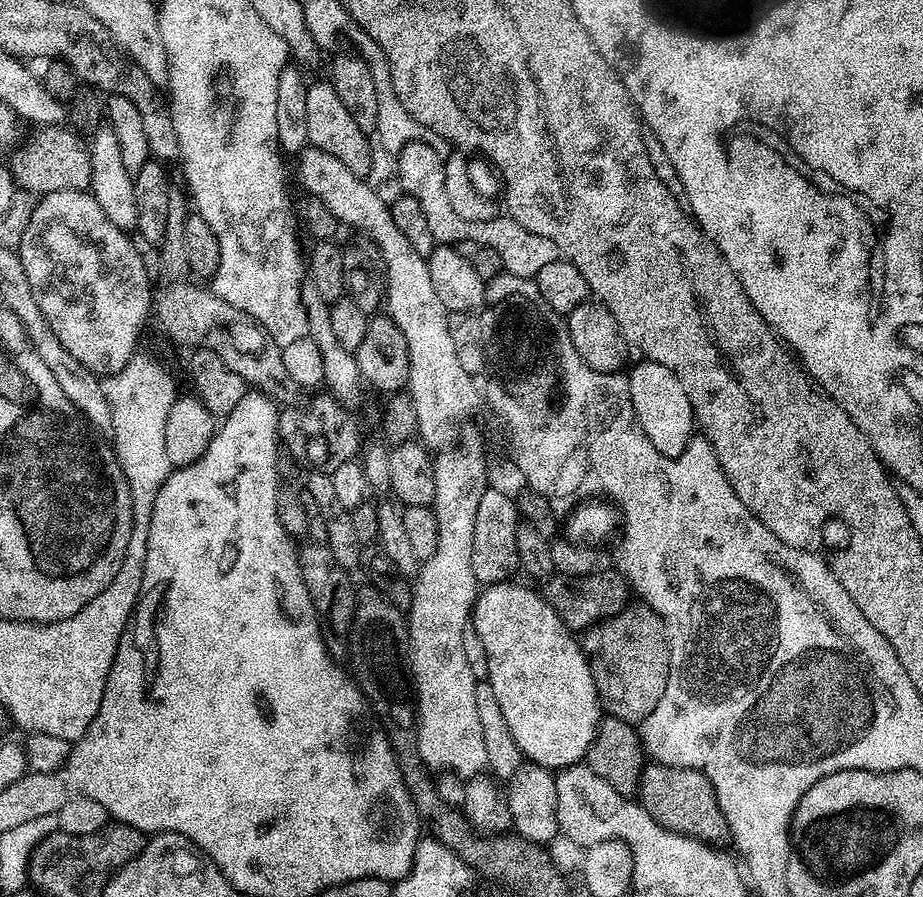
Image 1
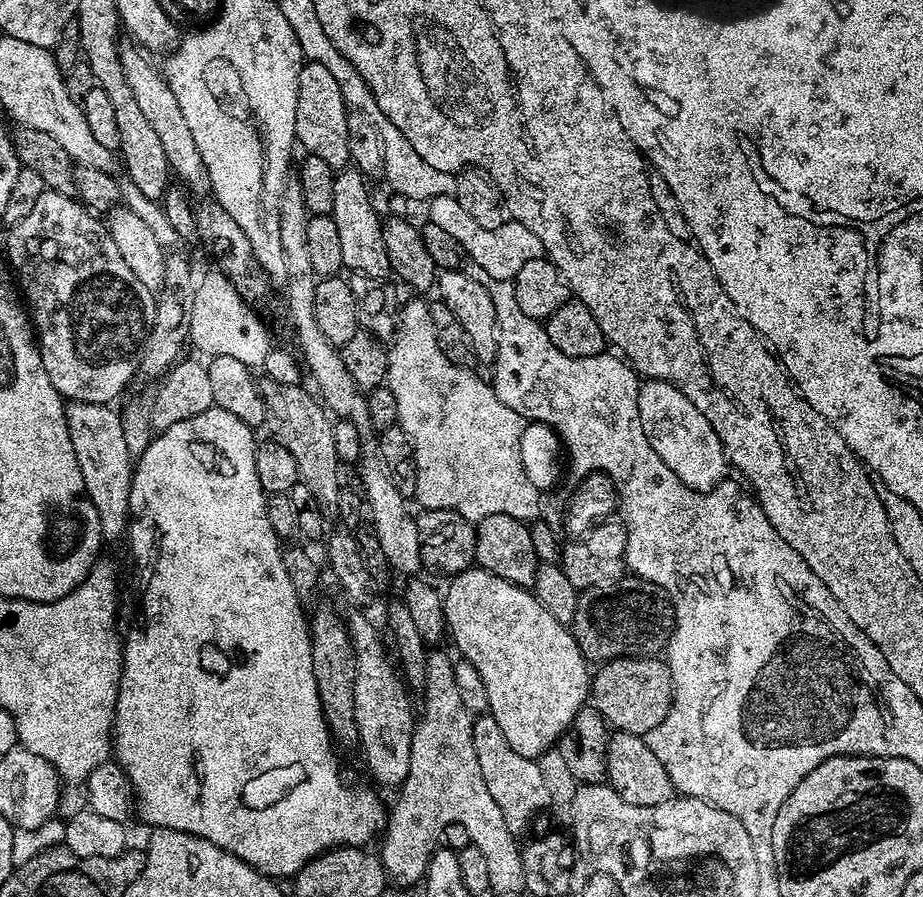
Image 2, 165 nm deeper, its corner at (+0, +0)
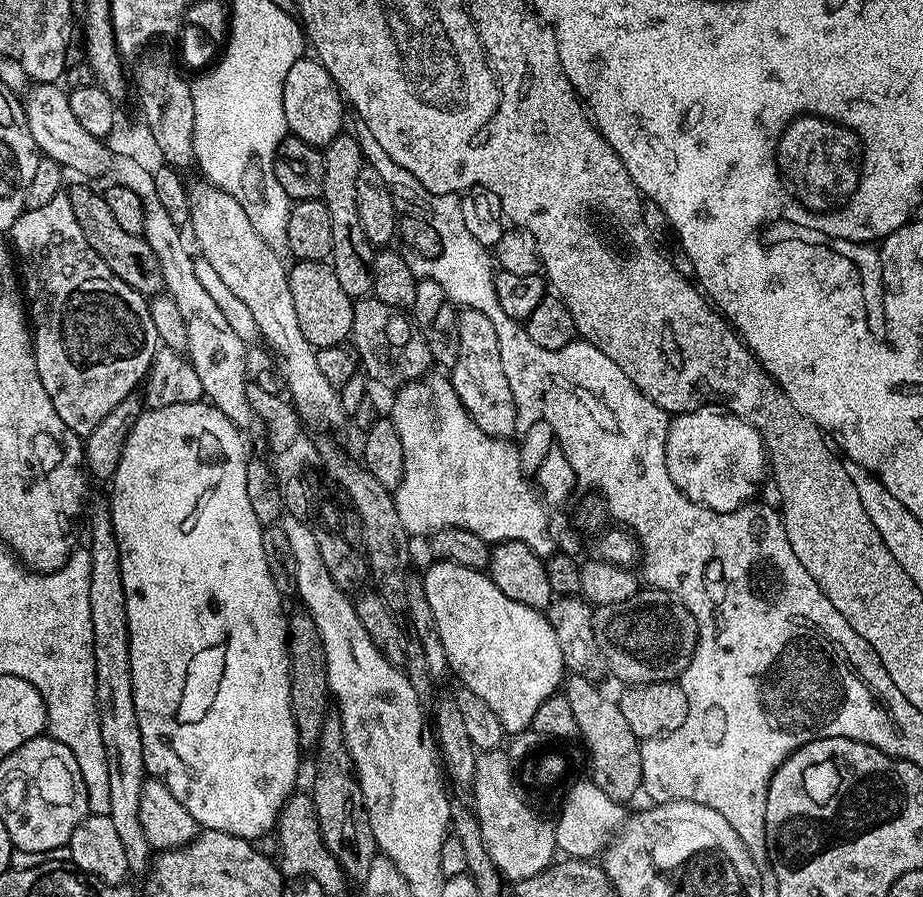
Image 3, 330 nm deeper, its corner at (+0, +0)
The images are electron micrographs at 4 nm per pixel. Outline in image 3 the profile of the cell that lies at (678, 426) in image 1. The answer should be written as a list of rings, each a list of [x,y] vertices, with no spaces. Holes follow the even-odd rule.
[[[712,406],[695,408],[692,412],[681,412],[673,415],[668,421],[668,433],[666,434],[666,470],[670,470],[670,478],[674,482],[674,486],[678,486],[678,490],[682,490],[682,494],[686,494],[686,498],[690,498],[695,504],[700,504],[703,508],[709,508],[715,512],[736,512],[755,497],[752,495],[759,490],[764,476],[766,480],[764,440],[761,438],[759,430],[750,422],[743,420],[742,417],[736,416],[733,412],[717,410]]]

